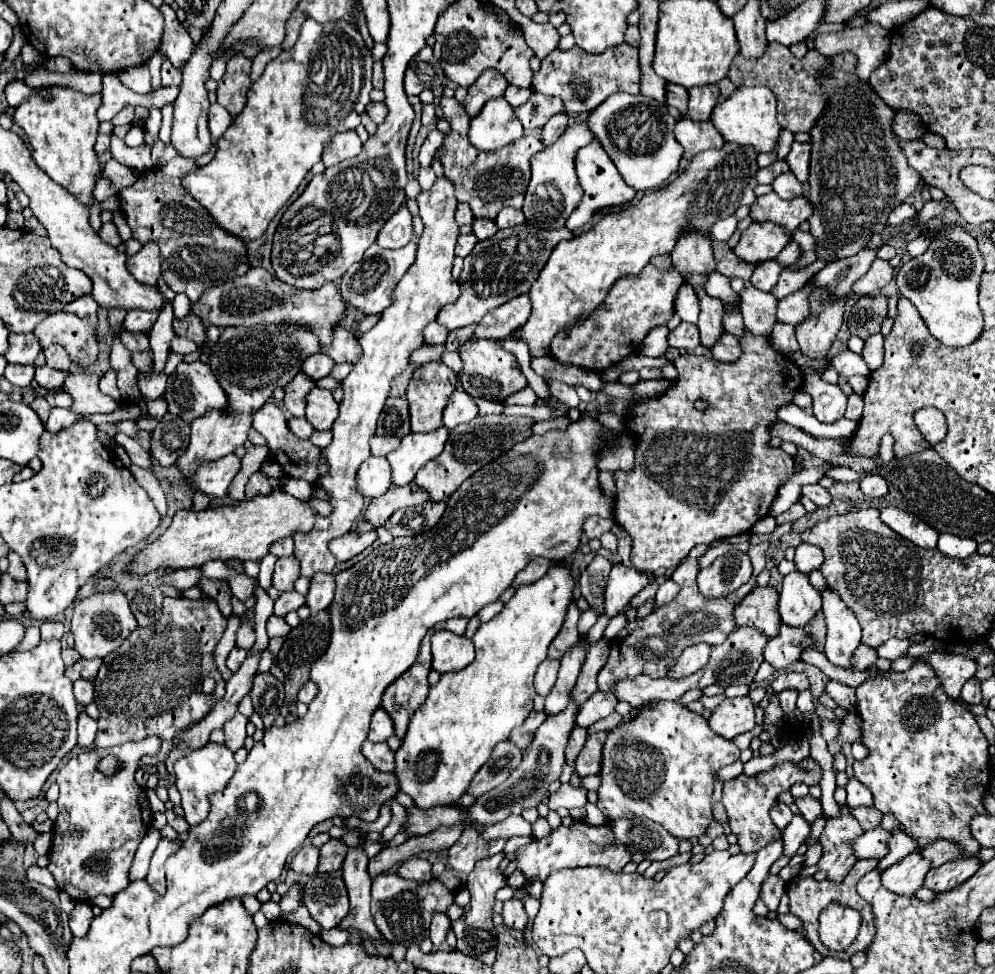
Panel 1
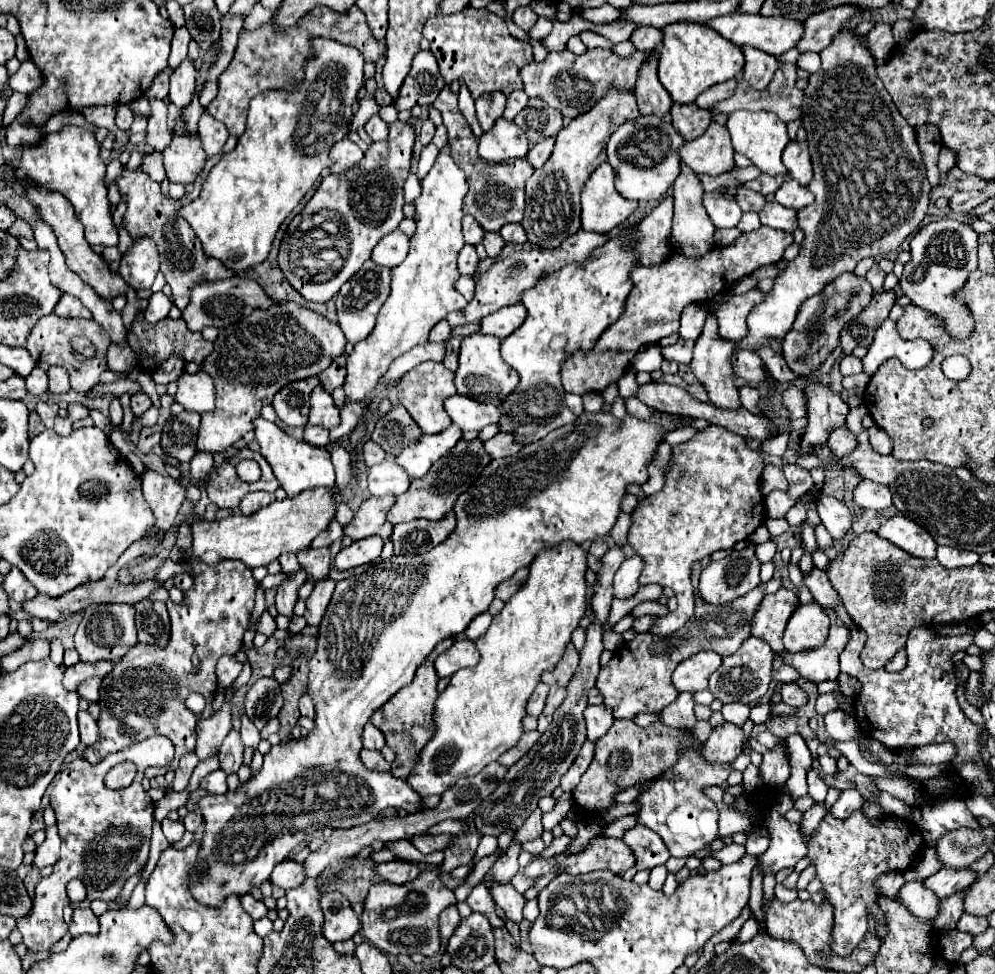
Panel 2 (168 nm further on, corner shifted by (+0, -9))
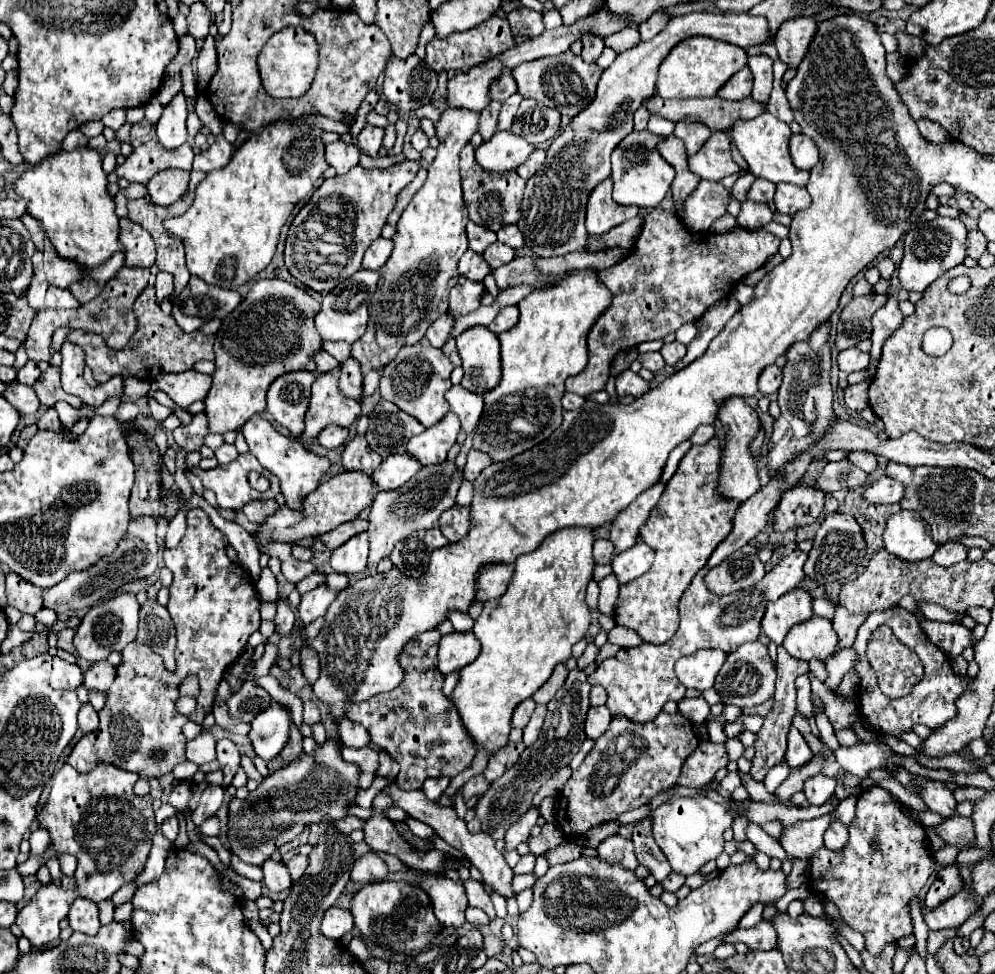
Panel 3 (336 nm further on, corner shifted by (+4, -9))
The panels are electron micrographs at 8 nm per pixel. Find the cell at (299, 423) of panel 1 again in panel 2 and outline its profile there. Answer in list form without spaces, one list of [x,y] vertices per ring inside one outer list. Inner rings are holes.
[[[306,425],[304,433],[302,433],[304,441],[314,445],[314,447],[326,447],[328,445],[328,431],[324,427],[314,427],[314,425]]]

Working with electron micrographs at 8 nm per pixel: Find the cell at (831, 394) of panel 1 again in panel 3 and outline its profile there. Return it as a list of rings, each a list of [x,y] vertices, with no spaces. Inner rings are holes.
[[[852,451],[852,453],[848,455],[848,459],[850,459],[854,465],[858,465],[862,471],[866,471],[866,473],[876,471],[876,467],[878,467],[878,461],[876,461],[876,455],[874,455],[874,453]]]

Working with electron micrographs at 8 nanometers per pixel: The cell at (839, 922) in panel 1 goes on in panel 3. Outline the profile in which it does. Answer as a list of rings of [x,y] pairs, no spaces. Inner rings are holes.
[[[882,787],[858,795],[856,817],[848,831],[850,839],[842,851],[822,847],[812,855],[810,889],[830,899],[846,925],[864,935],[866,951],[880,955],[888,943],[912,933],[908,907],[936,869],[936,859],[926,847],[926,827]]]

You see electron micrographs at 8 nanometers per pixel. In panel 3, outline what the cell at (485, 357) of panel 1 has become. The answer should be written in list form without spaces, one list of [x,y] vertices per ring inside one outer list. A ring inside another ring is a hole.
[[[474,325],[456,337],[456,345],[464,367],[462,385],[480,395],[494,389],[502,375],[498,337],[488,327]]]

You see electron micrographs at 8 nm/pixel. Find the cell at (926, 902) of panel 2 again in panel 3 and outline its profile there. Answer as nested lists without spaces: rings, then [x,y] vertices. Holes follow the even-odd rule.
[[[972,889],[960,891],[950,897],[944,905],[924,911],[924,921],[930,929],[958,929],[976,911],[976,901],[972,899]]]

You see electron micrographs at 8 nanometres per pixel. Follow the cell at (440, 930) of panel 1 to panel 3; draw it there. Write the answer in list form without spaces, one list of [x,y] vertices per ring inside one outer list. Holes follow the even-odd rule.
[[[430,875],[426,879],[414,881],[414,885],[428,893],[434,907],[434,915],[444,927],[458,929],[466,923],[464,911],[468,907],[468,897],[460,879],[452,881],[442,875]]]

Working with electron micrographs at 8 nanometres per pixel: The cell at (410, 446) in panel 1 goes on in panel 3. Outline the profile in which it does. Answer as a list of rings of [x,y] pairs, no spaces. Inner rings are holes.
[[[448,411],[444,419],[440,419],[436,425],[410,439],[408,453],[420,459],[422,465],[444,463],[446,453],[456,443],[458,433],[460,433],[460,421],[454,411]]]

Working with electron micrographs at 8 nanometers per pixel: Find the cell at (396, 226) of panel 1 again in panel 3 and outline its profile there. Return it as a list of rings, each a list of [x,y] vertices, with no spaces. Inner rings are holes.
[[[376,239],[372,243],[372,247],[368,247],[368,251],[364,253],[364,261],[362,261],[362,269],[372,269],[378,271],[390,257],[392,253],[392,241],[390,239]]]

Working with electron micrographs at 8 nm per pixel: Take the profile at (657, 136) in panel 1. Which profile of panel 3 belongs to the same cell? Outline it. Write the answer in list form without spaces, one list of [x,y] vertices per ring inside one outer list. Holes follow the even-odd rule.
[[[632,131],[612,151],[612,197],[616,203],[650,209],[658,207],[660,201],[666,197],[674,179],[674,169],[662,159],[662,155],[656,149],[656,143],[660,143],[658,135],[652,135],[650,131]]]

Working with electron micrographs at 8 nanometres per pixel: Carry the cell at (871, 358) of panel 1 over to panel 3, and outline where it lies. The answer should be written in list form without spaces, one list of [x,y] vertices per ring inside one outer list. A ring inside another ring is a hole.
[[[888,293],[888,299],[884,303],[884,307],[880,307],[874,315],[872,315],[872,359],[878,359],[880,357],[880,351],[882,351],[882,345],[884,341],[894,333],[894,329],[900,327],[904,315],[900,313],[898,309],[898,299],[894,295]]]

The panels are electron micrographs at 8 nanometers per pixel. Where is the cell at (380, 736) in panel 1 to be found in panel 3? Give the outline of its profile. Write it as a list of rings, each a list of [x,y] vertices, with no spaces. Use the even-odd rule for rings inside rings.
[[[338,719],[338,737],[342,741],[344,747],[366,747],[370,743],[370,735],[364,727],[360,727],[358,723],[350,721],[350,719]]]

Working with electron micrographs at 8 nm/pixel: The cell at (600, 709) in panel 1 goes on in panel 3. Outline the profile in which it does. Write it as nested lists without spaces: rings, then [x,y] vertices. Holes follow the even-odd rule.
[[[600,705],[600,707],[590,707],[588,709],[588,715],[586,715],[586,737],[588,739],[598,739],[600,735],[604,735],[604,731],[608,729],[610,725],[610,711],[606,705]]]

